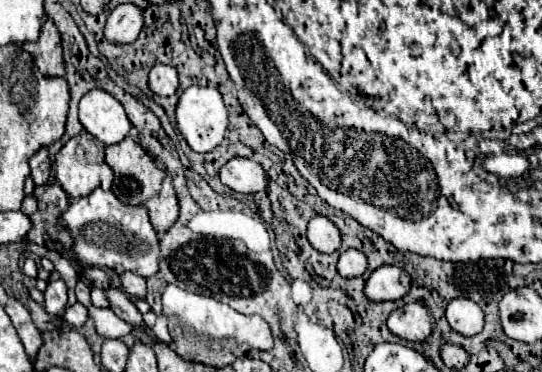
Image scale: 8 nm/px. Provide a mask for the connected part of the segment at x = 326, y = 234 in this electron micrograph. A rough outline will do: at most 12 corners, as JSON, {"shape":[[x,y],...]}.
{"shape":[[325,216],[311,218],[307,240],[319,252],[341,246],[337,226]]}

